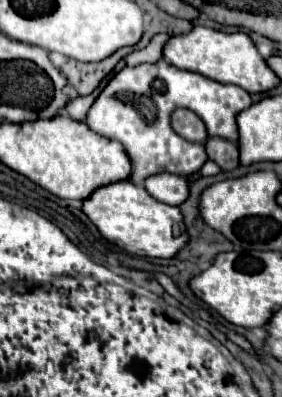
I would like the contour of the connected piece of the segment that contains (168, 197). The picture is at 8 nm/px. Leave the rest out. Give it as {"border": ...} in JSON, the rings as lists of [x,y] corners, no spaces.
{"border":[[[168,172],[148,176],[144,186],[156,200],[160,200],[164,204],[172,204],[172,206],[180,206],[188,198],[188,192],[190,192],[186,178],[168,174]]]}

